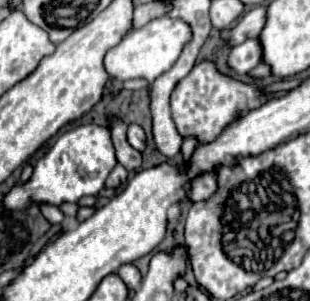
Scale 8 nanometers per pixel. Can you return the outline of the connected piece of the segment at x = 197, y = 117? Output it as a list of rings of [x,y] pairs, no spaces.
[[[202,60],[192,68],[192,72],[184,80],[176,84],[170,108],[176,130],[182,138],[192,136],[198,144],[210,144],[228,128],[228,124],[280,96],[286,96],[286,92],[264,92],[264,88],[222,74],[212,60]]]

